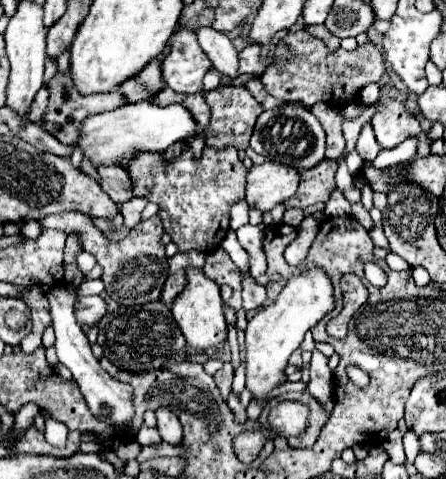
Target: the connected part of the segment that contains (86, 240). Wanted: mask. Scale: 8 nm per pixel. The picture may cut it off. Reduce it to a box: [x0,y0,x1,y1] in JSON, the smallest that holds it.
[40,212,166,306]

